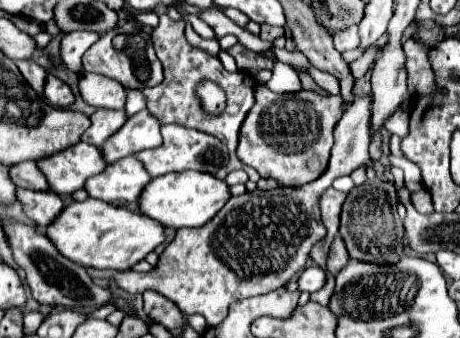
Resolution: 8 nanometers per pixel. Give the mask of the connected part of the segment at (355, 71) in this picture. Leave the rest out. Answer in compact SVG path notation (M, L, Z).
M372 46L359 58L359 60L355 60L355 62L351 62L351 66L349 66L349 70L351 70L351 74L353 74L353 78L355 80L359 80L359 78L363 78L365 76L365 72L369 70L369 66L371 66L371 62L373 62L373 58L376 58L378 51L382 50L383 46Z

